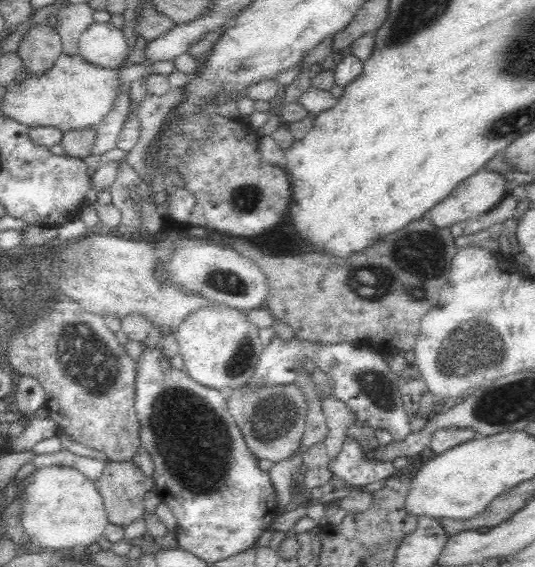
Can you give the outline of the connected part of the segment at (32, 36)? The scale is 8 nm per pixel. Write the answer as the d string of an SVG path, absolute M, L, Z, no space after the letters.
M50 25L30 26L17 48L25 70L40 76L54 66L62 52L61 38Z

